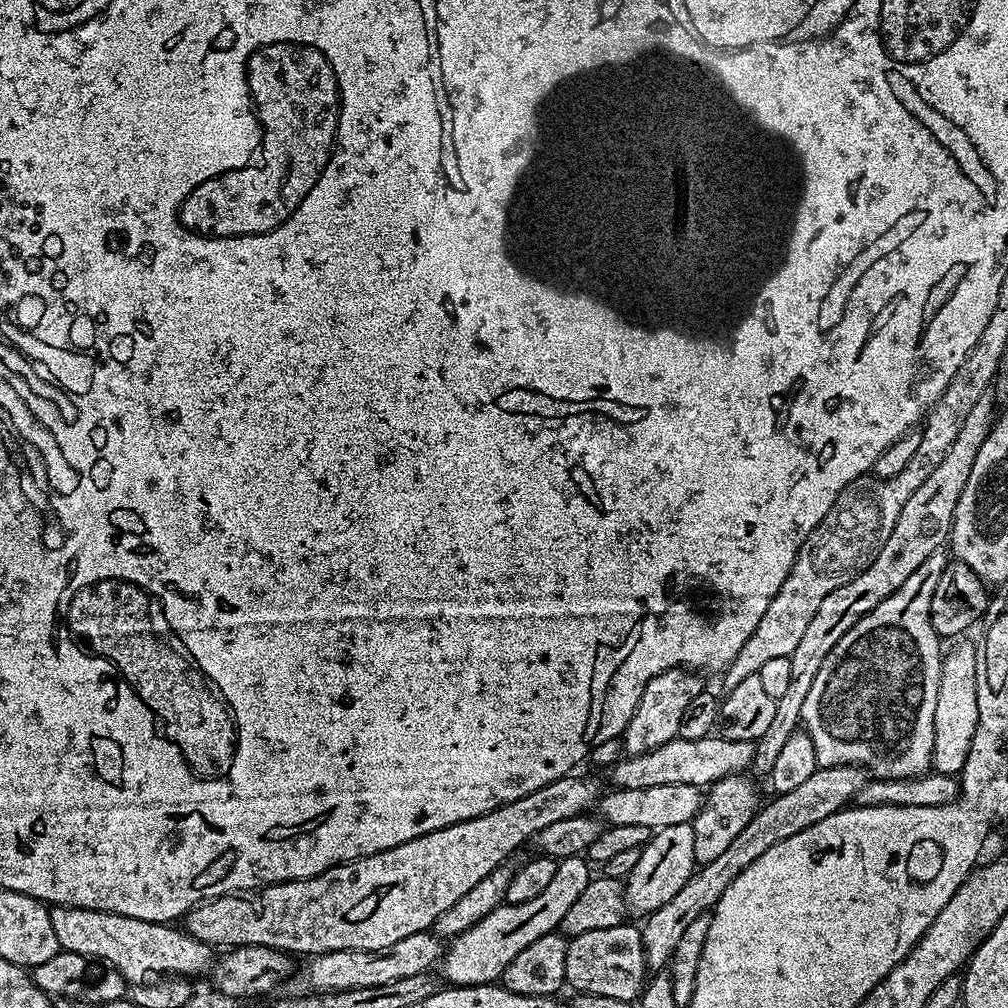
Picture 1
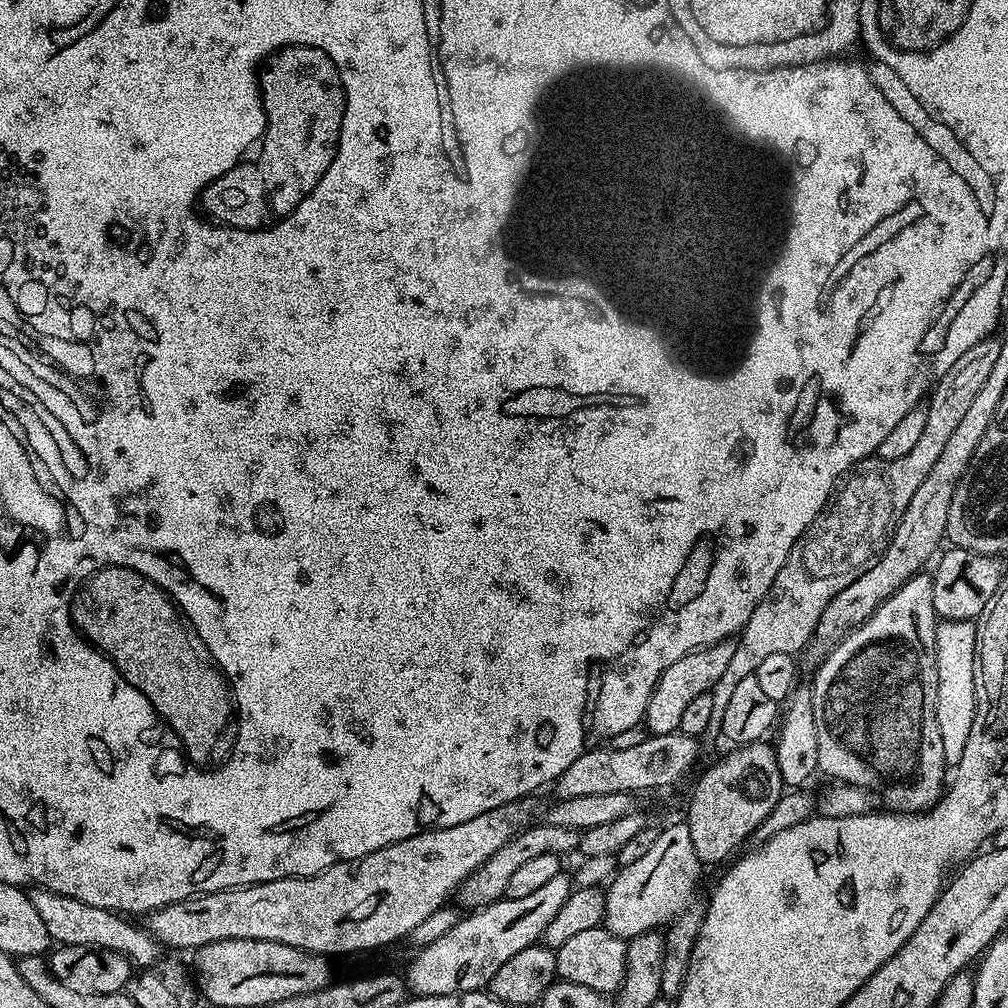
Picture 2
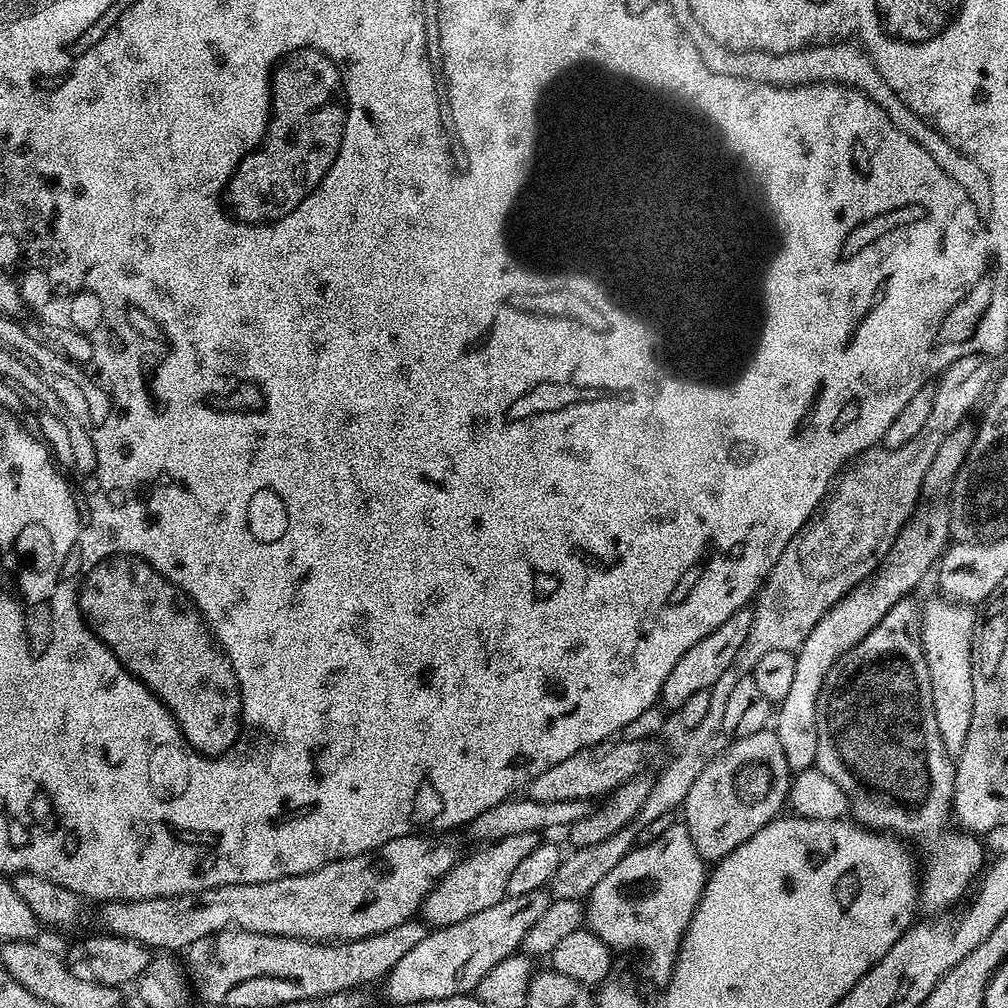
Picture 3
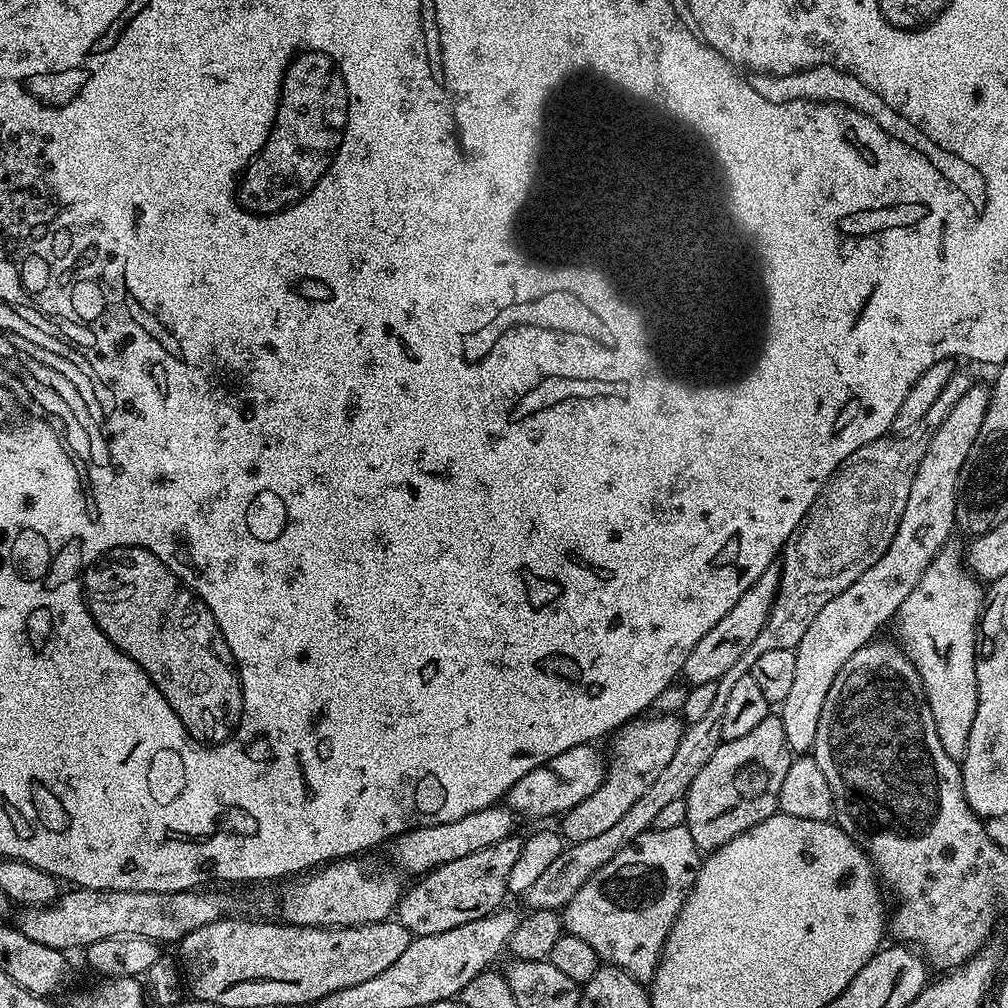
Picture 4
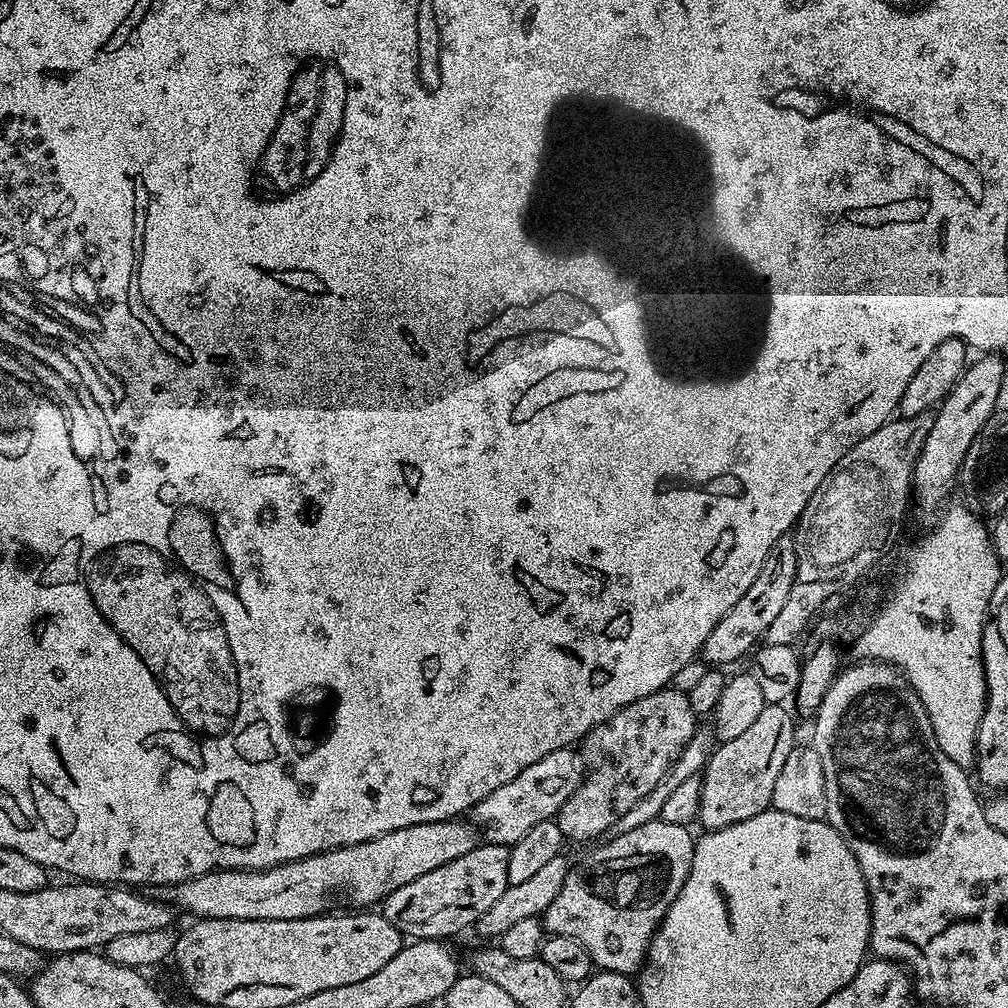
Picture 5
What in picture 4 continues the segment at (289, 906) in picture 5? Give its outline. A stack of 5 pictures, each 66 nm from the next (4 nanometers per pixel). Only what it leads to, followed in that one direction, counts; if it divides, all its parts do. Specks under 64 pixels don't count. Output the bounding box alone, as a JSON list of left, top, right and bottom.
[391,806,518,874]

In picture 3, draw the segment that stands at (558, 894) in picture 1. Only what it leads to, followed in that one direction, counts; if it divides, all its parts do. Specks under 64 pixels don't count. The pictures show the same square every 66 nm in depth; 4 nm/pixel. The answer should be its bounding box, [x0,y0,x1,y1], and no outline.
[384,890,549,1006]

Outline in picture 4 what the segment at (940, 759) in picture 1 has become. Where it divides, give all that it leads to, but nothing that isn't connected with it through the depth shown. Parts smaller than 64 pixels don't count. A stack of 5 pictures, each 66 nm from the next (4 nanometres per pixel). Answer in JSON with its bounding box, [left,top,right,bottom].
[894,550,986,761]

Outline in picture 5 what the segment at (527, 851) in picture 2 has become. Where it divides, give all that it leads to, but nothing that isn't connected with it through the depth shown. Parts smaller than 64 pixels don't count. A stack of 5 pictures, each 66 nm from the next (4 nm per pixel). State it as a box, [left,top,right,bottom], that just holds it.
[382,842,508,940]

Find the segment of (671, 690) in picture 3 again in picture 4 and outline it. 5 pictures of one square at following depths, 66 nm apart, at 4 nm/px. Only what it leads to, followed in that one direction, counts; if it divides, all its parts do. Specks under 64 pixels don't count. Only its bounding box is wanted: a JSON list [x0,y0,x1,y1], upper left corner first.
[683,562,780,685]

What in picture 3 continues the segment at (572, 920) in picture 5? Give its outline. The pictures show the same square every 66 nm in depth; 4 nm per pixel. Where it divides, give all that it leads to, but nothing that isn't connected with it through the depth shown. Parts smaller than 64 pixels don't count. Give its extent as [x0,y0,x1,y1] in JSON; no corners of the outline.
[586,822,706,990]

